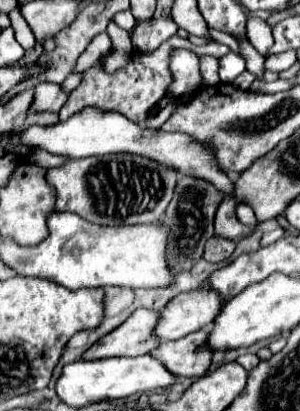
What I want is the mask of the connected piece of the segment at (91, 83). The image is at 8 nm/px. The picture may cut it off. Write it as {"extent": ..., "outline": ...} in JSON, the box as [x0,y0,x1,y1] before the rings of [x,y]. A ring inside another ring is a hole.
{"extent":[59,37,229,123],"outline":[[[169,37],[165,43],[161,43],[157,49],[153,51],[133,51],[127,59],[127,65],[117,69],[115,73],[107,73],[103,69],[103,61],[105,57],[111,53],[107,51],[105,55],[99,57],[99,61],[89,67],[85,73],[83,73],[83,79],[79,83],[79,87],[67,97],[65,105],[61,107],[59,111],[59,121],[65,121],[67,117],[73,117],[75,113],[79,113],[79,109],[85,109],[85,107],[91,107],[95,105],[97,109],[107,109],[107,111],[117,111],[117,113],[123,113],[127,119],[135,121],[135,123],[143,123],[147,117],[149,117],[149,111],[157,105],[157,101],[161,101],[165,97],[165,91],[167,91],[167,85],[171,83],[171,73],[169,73],[169,55],[173,49],[177,47],[185,47],[193,53],[197,53],[199,57],[201,55],[213,55],[213,57],[223,57],[229,53],[229,47],[227,45],[221,45],[221,43],[207,43],[203,47],[195,47],[193,43],[189,43],[187,39],[181,39],[181,37]]]}

